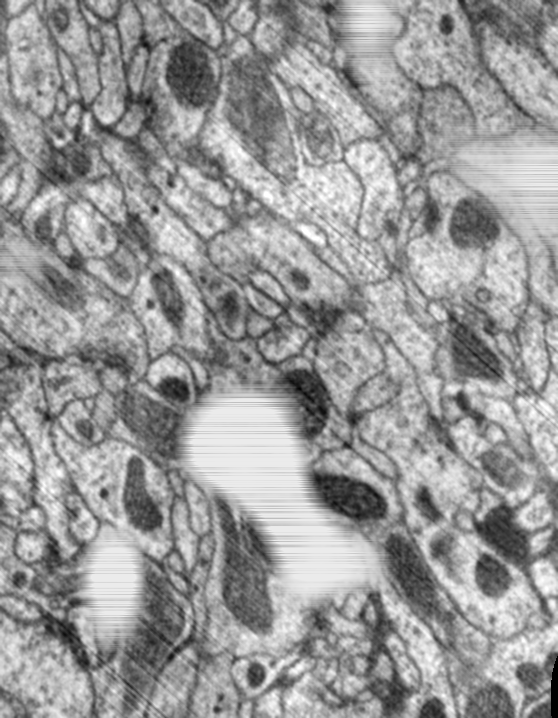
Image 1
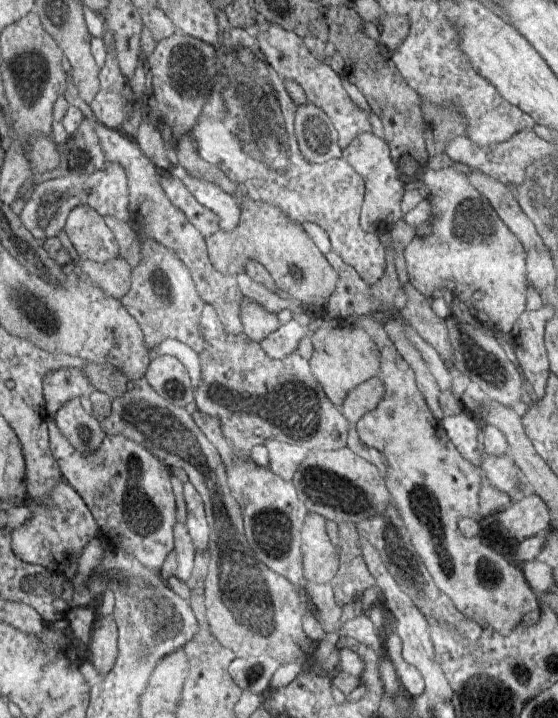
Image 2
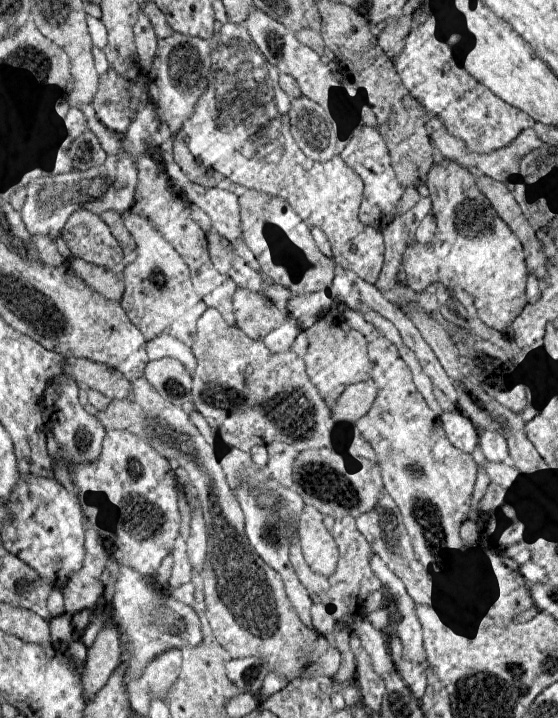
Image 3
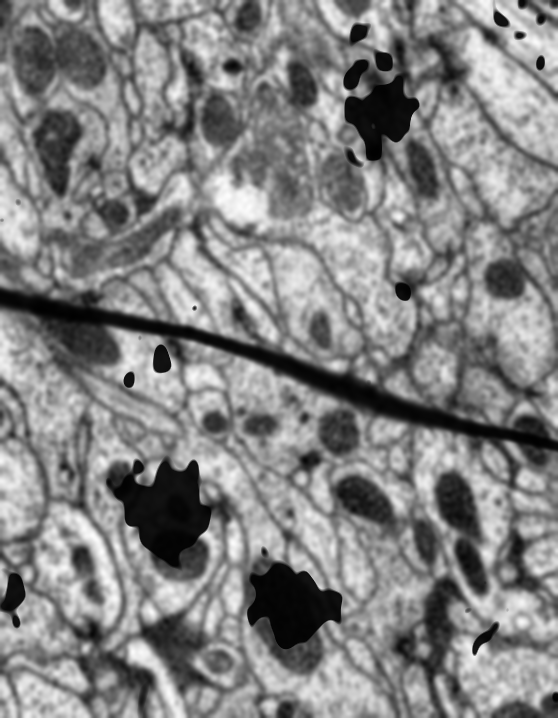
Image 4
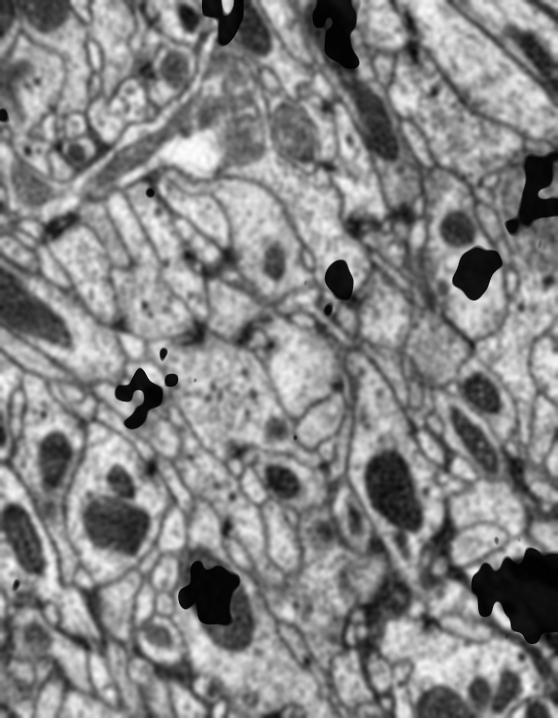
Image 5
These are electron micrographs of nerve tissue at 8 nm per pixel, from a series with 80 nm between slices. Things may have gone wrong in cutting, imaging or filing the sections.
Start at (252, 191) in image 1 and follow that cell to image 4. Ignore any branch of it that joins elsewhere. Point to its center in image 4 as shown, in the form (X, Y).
(266, 184)

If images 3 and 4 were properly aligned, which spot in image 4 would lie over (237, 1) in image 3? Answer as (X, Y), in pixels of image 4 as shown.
(271, 53)

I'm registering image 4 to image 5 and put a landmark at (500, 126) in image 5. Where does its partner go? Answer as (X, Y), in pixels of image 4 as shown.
(543, 166)

